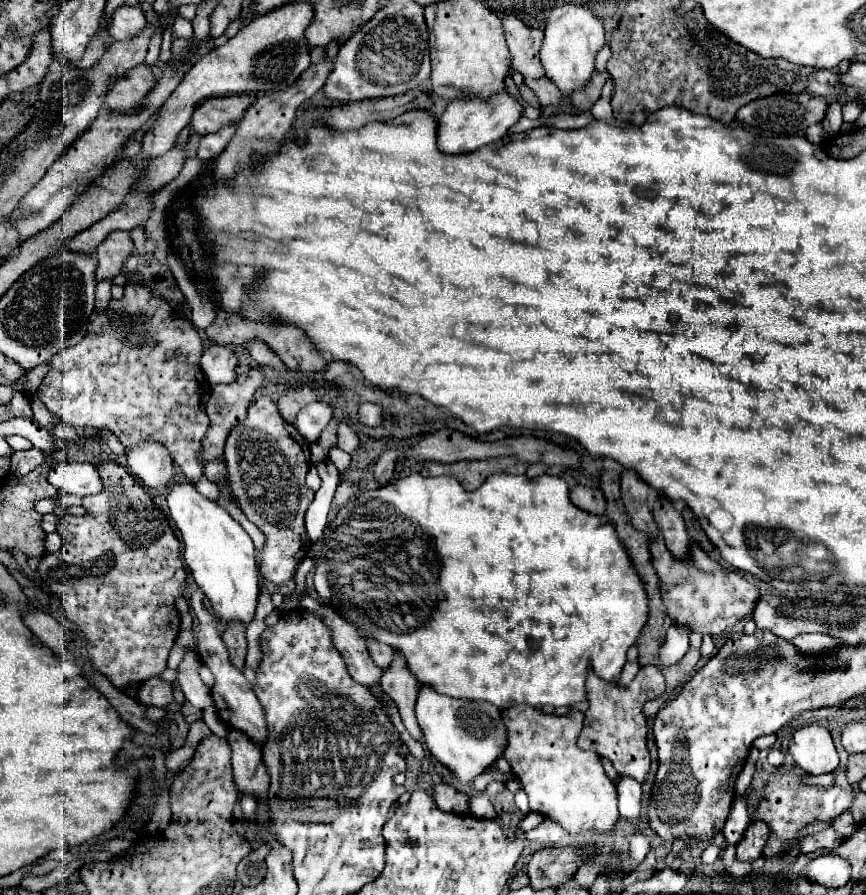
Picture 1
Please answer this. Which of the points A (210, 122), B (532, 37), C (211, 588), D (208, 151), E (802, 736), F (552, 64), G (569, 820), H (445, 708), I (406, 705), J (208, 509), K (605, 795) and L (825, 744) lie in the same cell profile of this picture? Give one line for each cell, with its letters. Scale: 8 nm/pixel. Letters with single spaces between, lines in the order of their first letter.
A
B
C J
D
E L
F
G K
H
I

